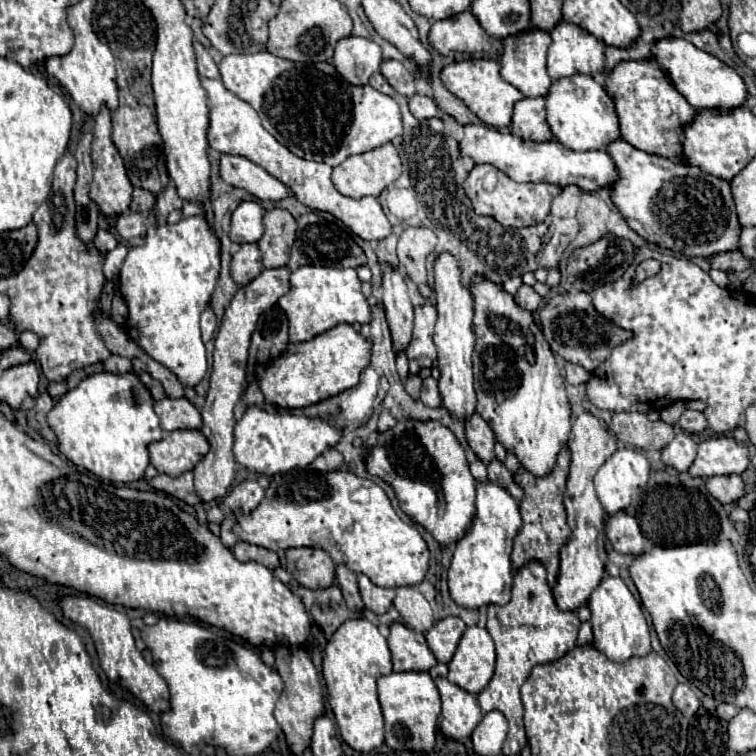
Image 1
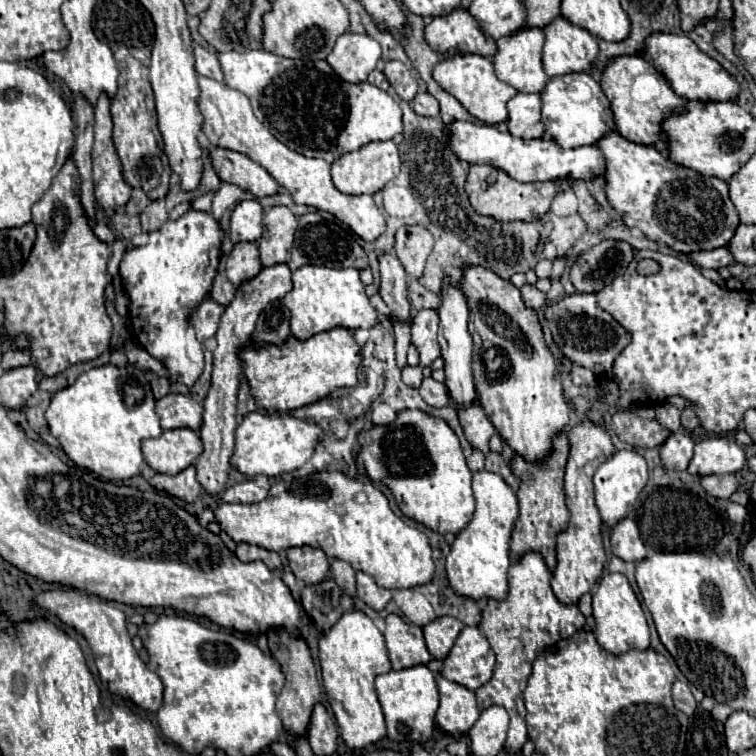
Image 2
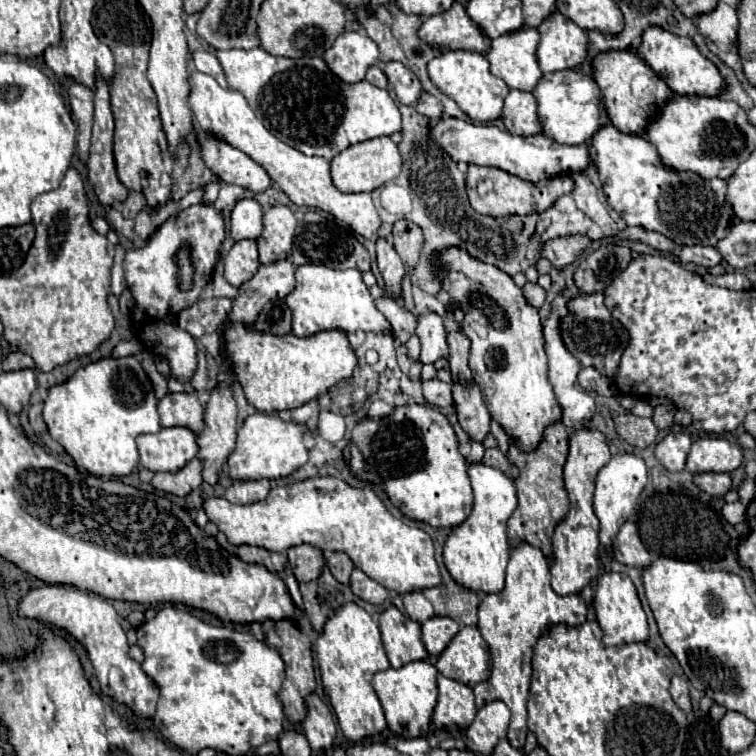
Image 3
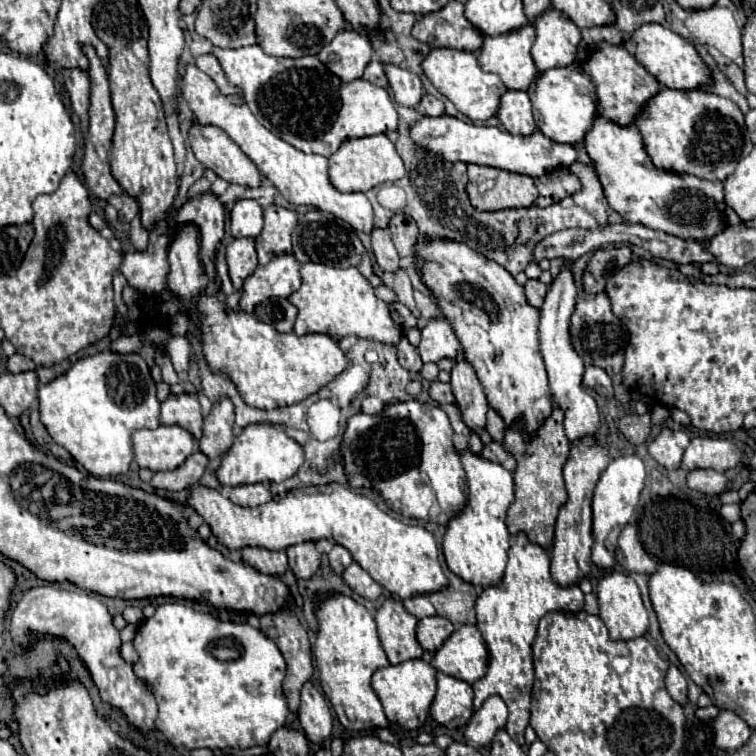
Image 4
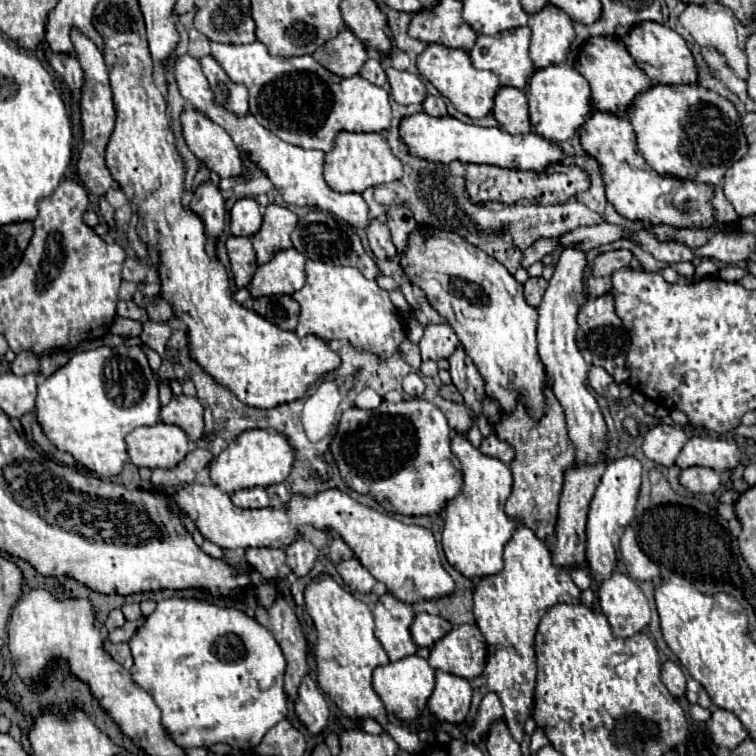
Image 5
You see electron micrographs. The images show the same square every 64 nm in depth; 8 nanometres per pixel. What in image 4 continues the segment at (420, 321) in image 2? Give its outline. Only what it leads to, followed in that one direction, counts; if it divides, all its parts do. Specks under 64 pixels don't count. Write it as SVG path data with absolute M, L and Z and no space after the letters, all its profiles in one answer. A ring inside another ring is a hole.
M428 320L422 328L422 340L418 344L422 362L438 362L442 358L456 358L460 342L448 324L448 320Z

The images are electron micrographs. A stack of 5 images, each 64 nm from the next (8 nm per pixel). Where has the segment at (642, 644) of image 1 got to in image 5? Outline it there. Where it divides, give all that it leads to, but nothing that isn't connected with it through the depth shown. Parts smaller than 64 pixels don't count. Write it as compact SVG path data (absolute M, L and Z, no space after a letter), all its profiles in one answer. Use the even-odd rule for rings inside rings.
M614 572L600 584L598 600L616 636L634 636L650 622L646 596L642 594L638 582L624 572Z

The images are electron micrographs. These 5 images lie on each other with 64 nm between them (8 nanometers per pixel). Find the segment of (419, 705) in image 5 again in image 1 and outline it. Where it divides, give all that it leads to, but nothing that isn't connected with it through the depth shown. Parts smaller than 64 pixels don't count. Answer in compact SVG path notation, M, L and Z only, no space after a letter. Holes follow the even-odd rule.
M392 672L378 678L378 698L386 722L386 744L396 750L430 752L436 742L436 720L440 716L440 694L428 672Z

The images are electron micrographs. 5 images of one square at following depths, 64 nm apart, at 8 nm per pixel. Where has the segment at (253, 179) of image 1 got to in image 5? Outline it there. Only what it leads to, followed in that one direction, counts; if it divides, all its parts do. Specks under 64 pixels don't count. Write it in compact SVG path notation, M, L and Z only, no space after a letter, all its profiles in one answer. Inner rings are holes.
M186 108L180 114L180 122L188 148L202 164L206 164L220 178L242 174L244 166L238 148L222 126L214 124L206 114L194 108Z

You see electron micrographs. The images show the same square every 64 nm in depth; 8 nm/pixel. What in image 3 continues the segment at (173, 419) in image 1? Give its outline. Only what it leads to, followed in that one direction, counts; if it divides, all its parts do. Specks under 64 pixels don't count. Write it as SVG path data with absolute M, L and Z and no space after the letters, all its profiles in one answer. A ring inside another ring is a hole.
M166 394L158 402L158 414L162 426L184 426L194 434L204 429L204 406L194 394Z

